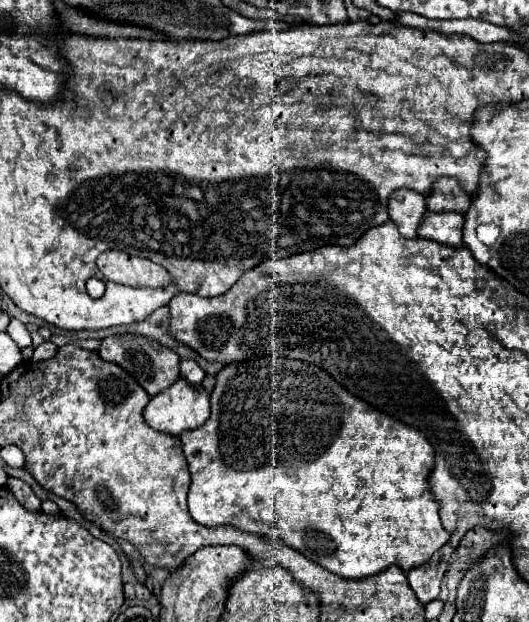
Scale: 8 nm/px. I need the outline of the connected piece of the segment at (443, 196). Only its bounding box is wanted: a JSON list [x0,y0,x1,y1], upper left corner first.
[426,177,472,213]

